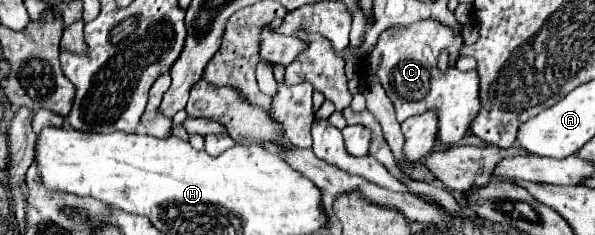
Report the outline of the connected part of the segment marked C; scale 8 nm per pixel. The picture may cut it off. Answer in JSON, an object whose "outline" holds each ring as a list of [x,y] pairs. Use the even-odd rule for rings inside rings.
{"outline":[[[433,18],[417,20],[409,26],[391,26],[379,36],[377,44],[363,58],[363,62],[359,62],[359,76],[363,80],[379,80],[387,96],[393,100],[397,122],[403,122],[411,114],[421,114],[423,110],[437,108],[441,142],[457,144],[481,110],[477,70],[461,72],[456,66],[463,45],[461,34]],[[441,50],[447,50],[449,54],[449,68],[445,72],[437,66]]]}

